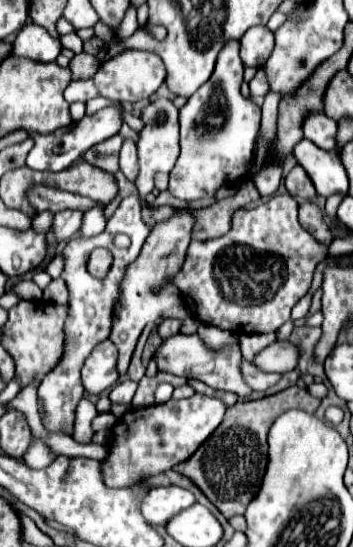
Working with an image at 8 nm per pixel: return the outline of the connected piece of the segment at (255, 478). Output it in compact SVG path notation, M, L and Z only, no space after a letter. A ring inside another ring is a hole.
M289 387L281 393L257 401L235 403L227 409L221 425L213 431L213 435L193 453L191 459L177 465L175 471L191 479L225 517L243 515L249 501L261 487L261 479L267 467L267 433L273 421L287 409L303 409L307 413L315 413L319 403L321 401L311 397L307 389L299 387Z

